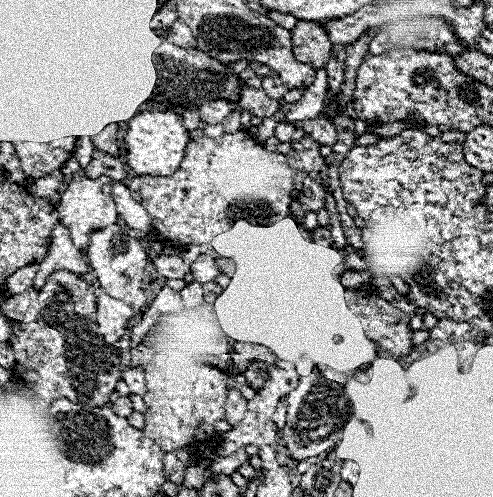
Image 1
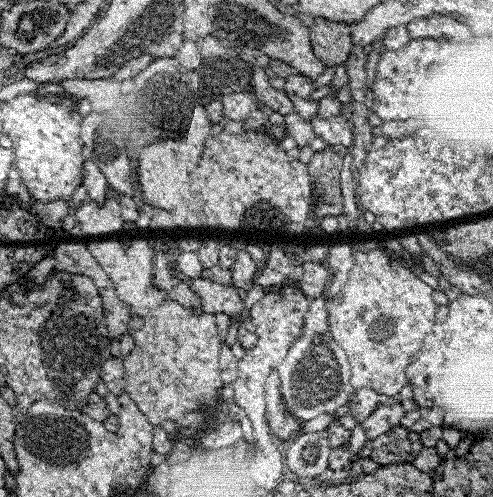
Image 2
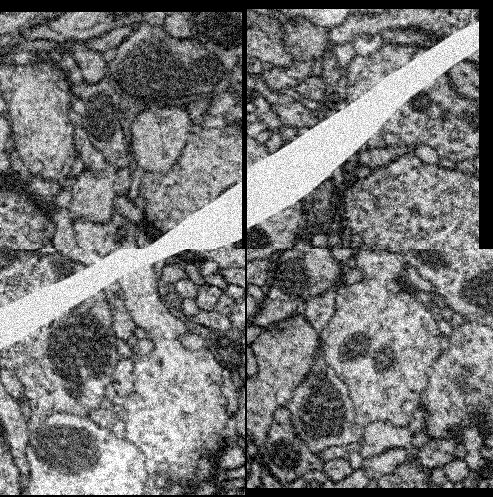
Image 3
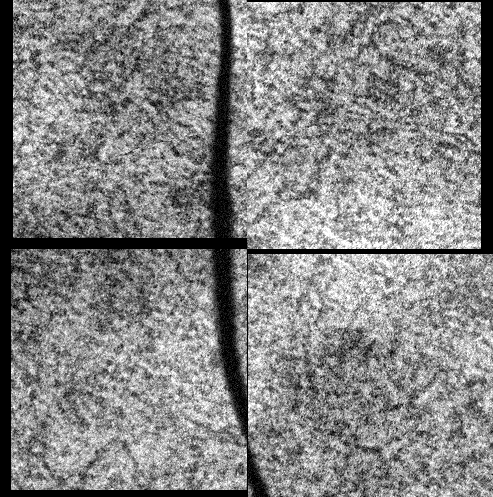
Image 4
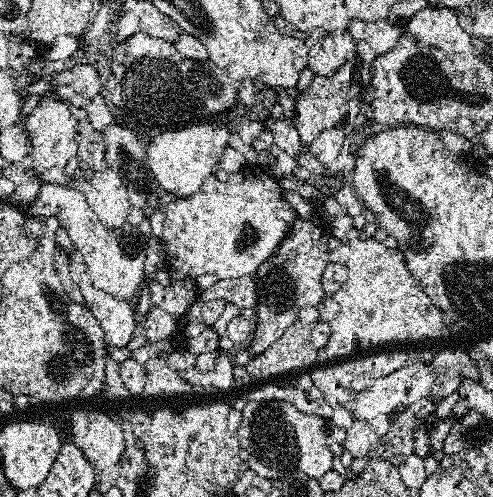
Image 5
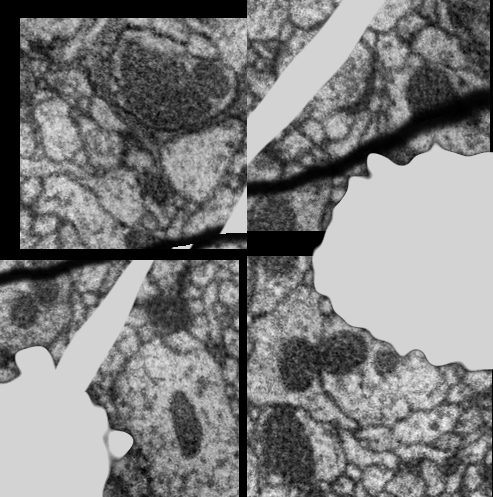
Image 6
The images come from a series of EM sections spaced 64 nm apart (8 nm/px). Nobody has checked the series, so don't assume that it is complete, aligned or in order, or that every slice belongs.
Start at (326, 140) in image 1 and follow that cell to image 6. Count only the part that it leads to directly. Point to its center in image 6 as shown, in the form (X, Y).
(264, 84)

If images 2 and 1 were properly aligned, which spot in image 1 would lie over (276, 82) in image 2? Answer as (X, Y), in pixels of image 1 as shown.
(257, 83)

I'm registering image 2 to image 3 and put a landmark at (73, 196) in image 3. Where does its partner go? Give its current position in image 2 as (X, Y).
(77, 219)

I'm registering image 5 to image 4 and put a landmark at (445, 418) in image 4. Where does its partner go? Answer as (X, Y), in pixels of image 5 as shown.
(442, 380)

